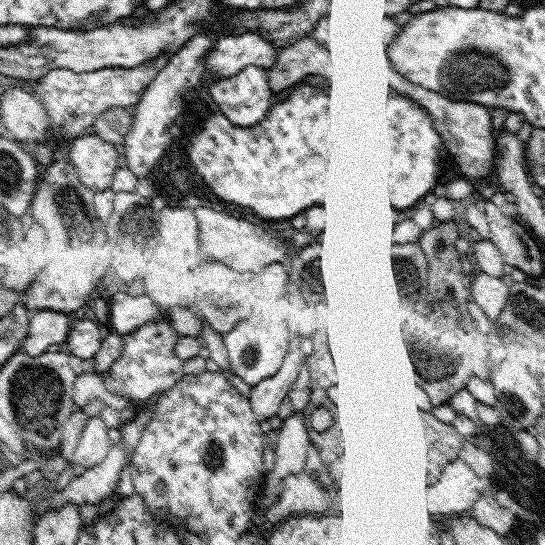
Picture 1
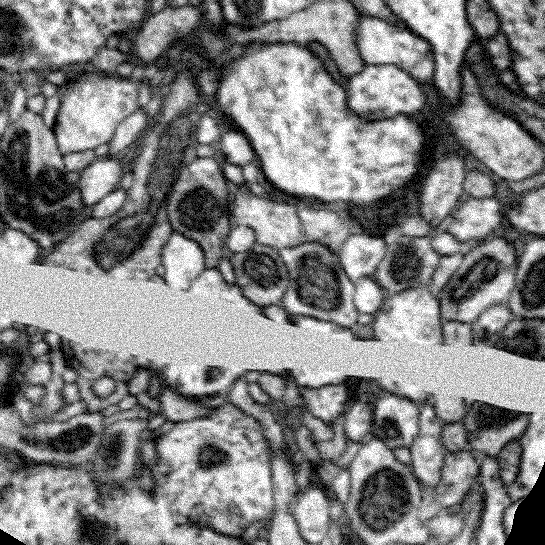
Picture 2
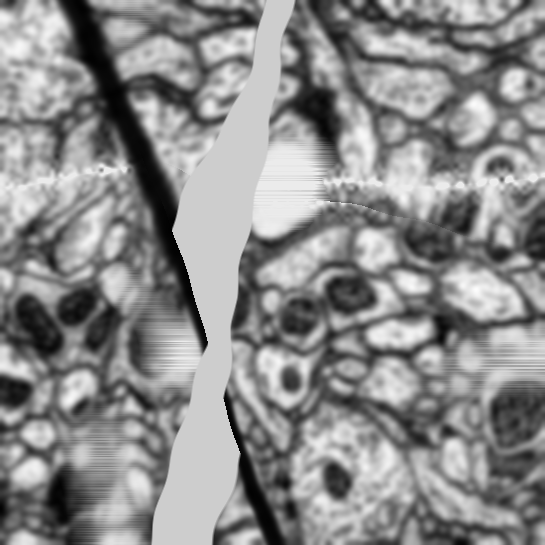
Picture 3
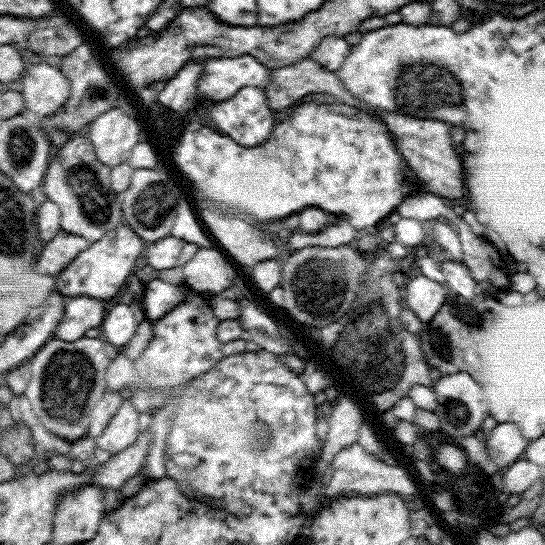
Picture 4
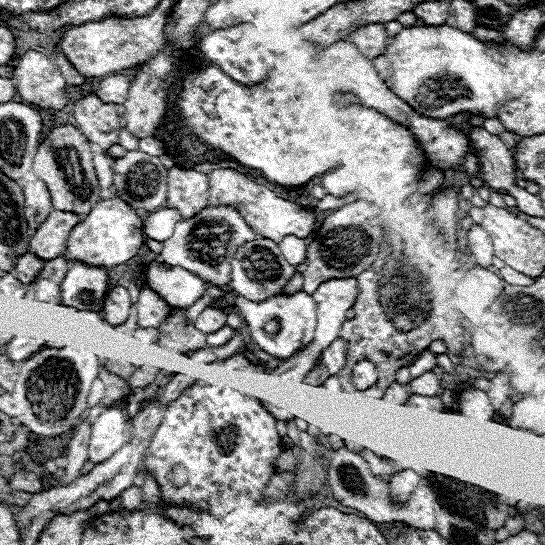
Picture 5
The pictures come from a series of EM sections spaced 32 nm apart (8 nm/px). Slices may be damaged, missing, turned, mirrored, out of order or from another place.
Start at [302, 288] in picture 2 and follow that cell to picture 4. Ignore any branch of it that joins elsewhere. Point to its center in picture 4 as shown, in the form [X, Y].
[208, 271]

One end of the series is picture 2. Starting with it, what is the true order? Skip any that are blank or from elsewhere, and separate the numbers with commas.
2, 5, 3, 1, 4

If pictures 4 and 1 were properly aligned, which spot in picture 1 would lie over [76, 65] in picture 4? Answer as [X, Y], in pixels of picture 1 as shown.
[46, 90]

